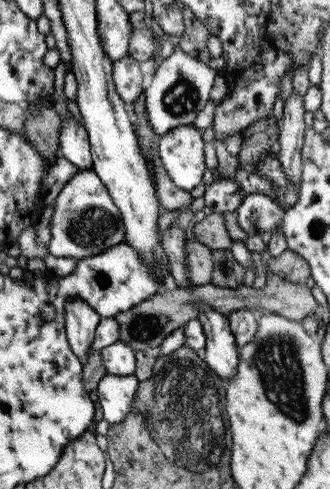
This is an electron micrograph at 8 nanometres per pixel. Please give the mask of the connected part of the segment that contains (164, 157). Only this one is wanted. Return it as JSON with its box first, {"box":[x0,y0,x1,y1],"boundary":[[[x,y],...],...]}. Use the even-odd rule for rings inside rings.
{"box":[157,125,205,192],"boundary":[[[182,125],[165,132],[157,140],[157,152],[171,181],[190,192],[203,181],[205,158],[202,132],[193,125]]]}

